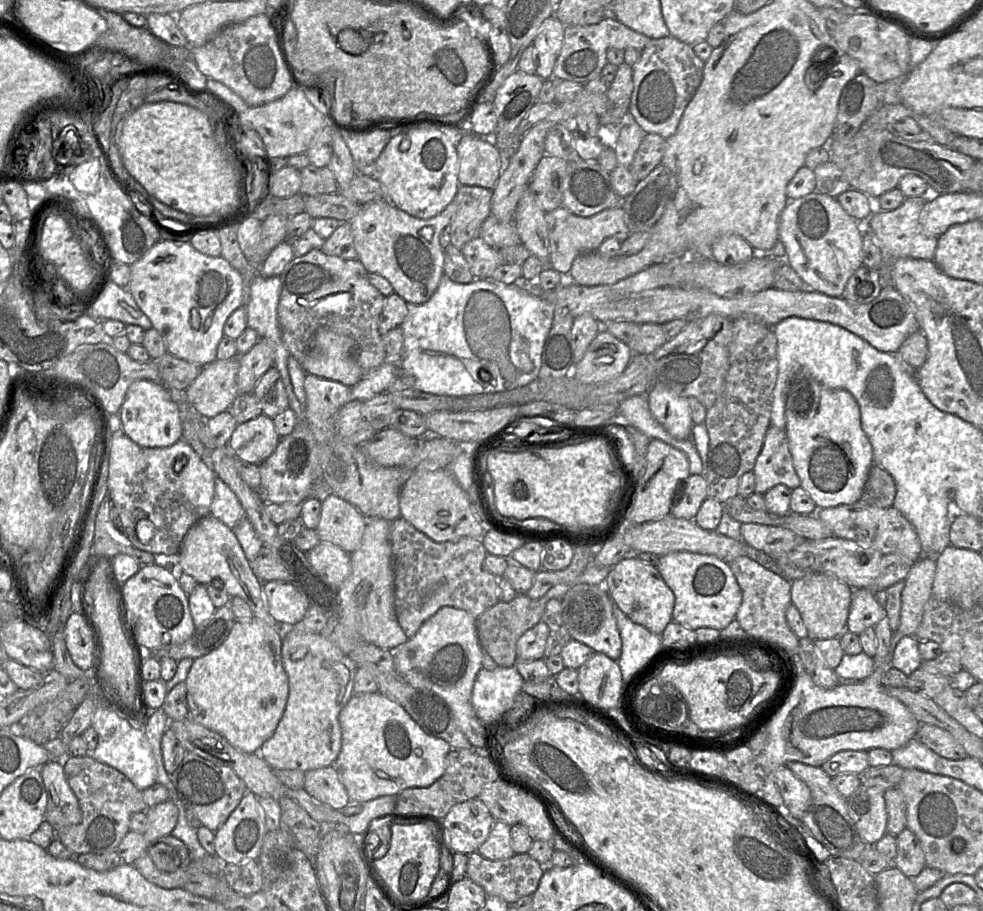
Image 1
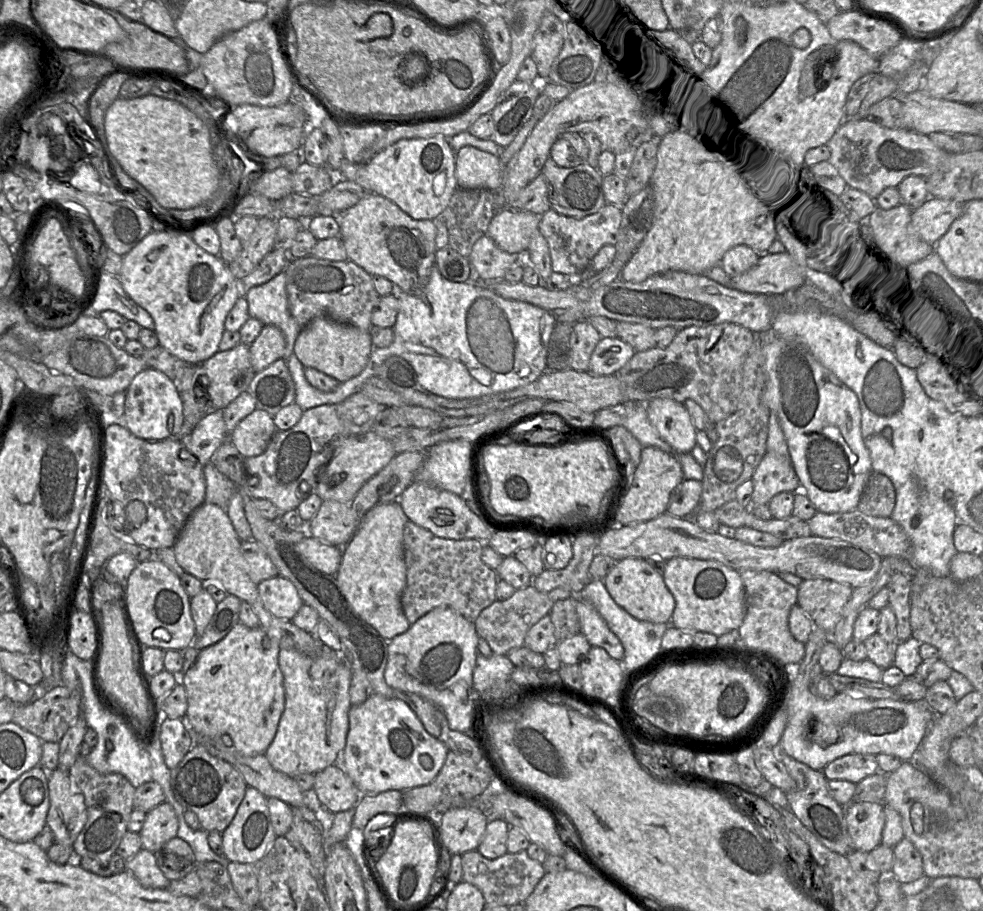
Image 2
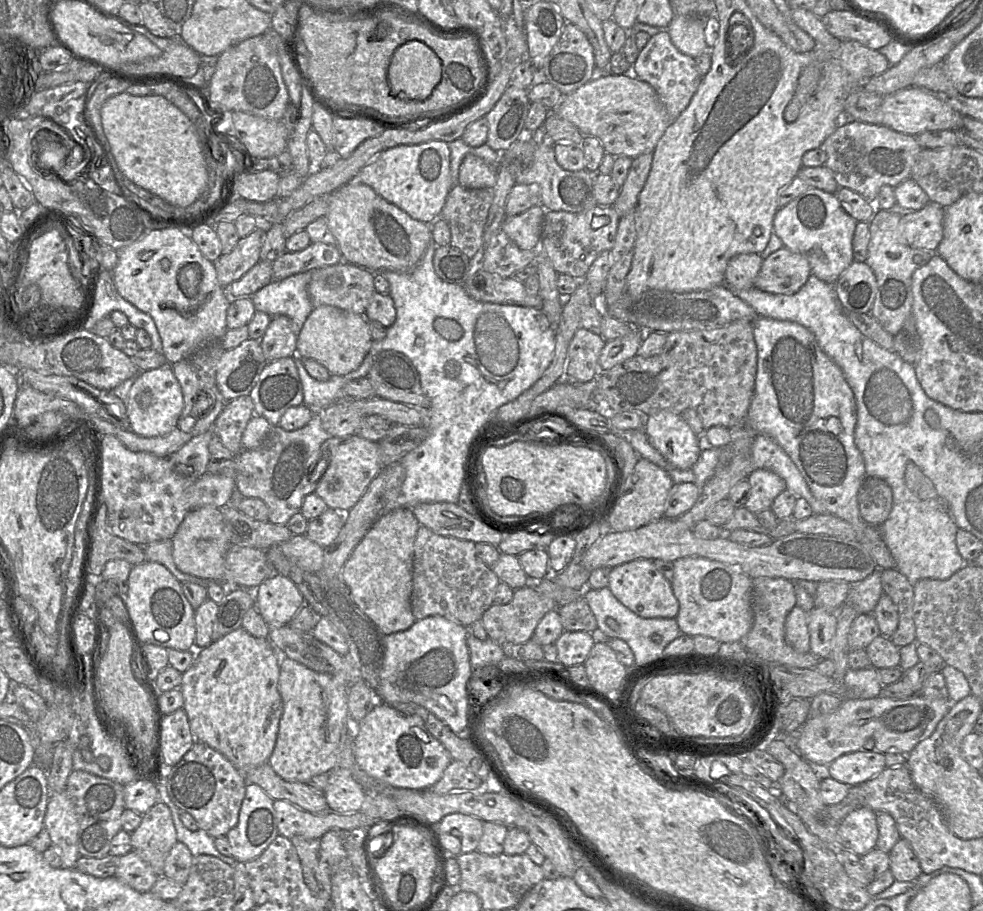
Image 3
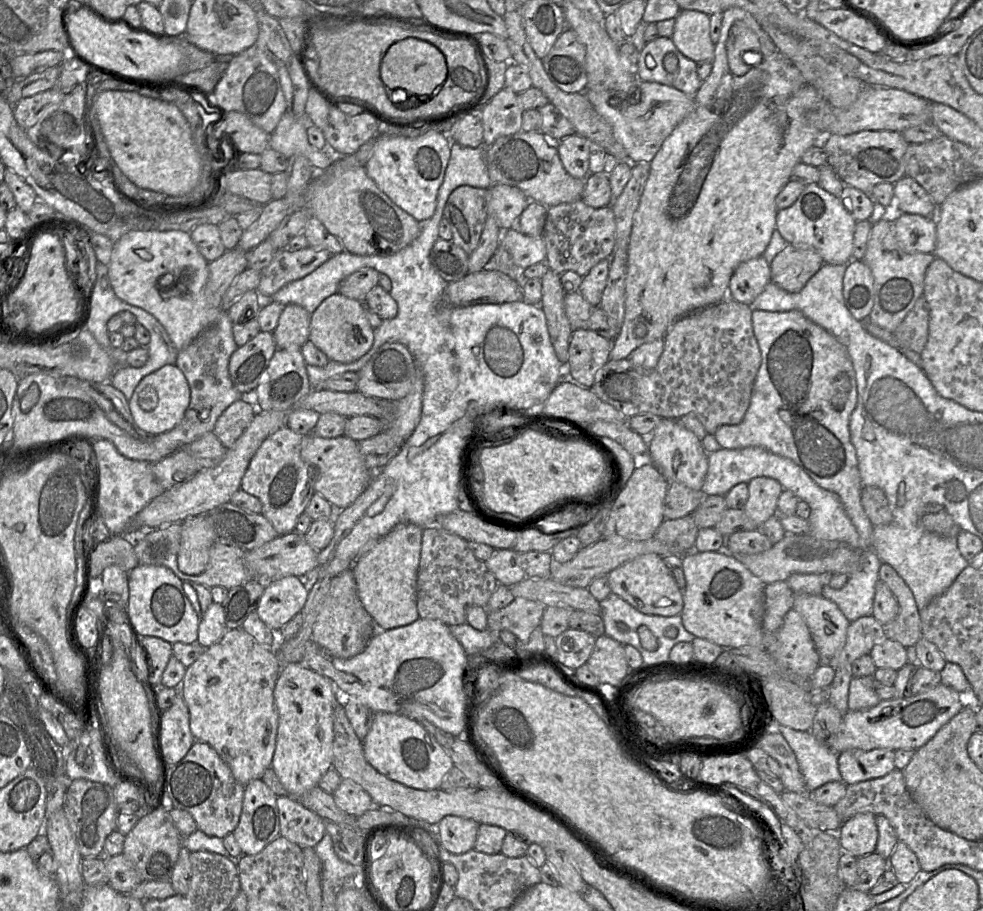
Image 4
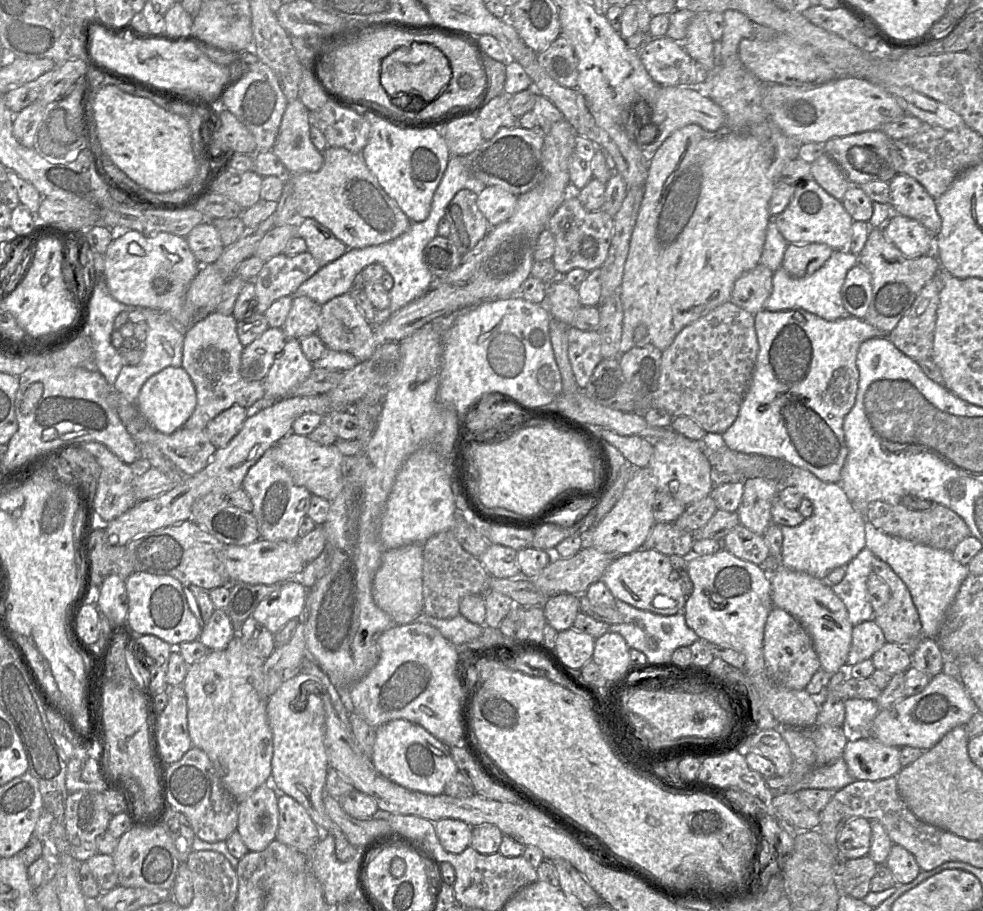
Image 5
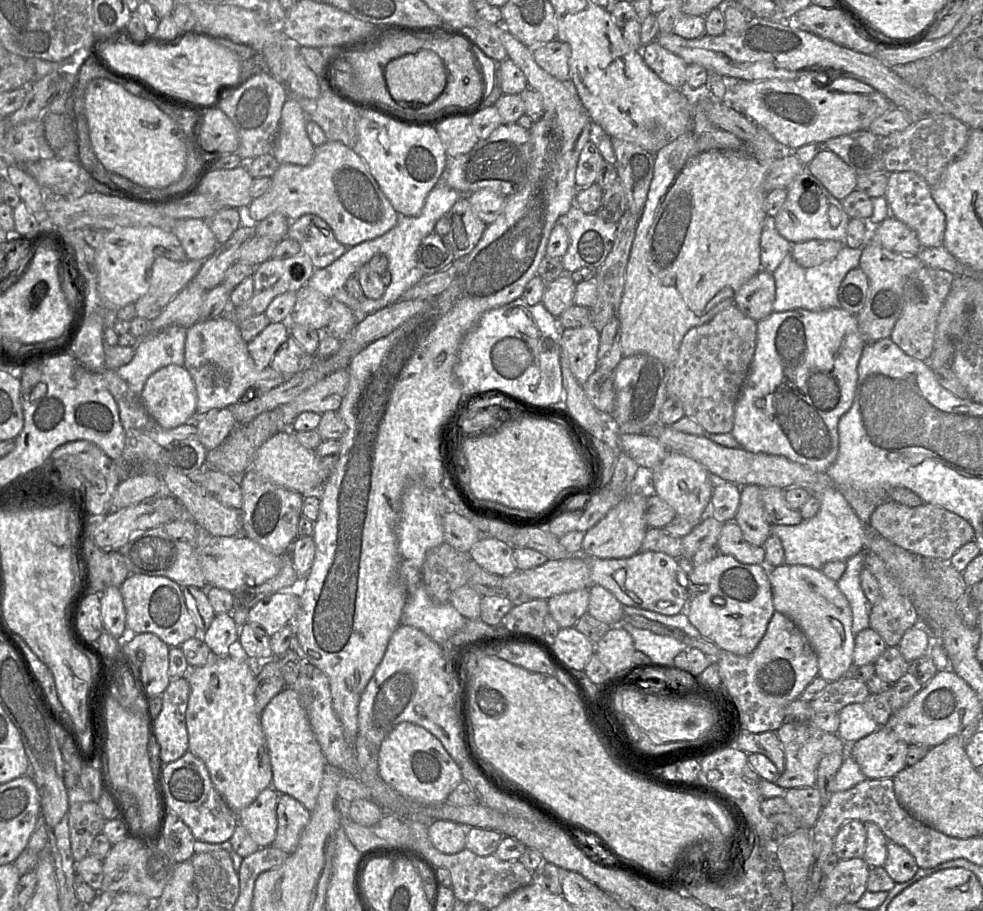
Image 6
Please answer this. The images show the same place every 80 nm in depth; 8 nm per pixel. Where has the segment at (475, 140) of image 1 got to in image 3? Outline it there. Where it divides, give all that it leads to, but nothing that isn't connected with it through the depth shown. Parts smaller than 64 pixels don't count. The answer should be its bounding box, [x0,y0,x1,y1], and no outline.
[457,154,497,189]

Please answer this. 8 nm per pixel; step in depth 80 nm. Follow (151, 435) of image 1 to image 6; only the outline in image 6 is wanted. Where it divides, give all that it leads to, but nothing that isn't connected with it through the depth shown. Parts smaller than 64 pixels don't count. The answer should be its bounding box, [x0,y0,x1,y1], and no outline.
[140,365,197,429]

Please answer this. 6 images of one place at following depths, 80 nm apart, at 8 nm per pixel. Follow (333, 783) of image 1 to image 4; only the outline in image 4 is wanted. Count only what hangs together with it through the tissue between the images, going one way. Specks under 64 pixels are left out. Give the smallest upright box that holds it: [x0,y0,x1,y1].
[332,779,374,816]

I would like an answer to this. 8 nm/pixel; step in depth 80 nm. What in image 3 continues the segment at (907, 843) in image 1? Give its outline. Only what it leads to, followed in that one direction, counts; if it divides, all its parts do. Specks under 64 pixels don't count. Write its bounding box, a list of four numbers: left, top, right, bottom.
[889,838,922,882]

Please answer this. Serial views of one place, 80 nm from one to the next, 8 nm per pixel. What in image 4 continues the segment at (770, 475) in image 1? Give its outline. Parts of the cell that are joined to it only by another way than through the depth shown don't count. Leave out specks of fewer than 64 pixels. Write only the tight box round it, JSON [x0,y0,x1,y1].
[743,477,783,528]

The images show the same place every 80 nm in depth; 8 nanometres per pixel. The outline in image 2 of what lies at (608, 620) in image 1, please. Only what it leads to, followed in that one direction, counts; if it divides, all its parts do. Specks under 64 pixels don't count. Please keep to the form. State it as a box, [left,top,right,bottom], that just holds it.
[577,596,624,662]

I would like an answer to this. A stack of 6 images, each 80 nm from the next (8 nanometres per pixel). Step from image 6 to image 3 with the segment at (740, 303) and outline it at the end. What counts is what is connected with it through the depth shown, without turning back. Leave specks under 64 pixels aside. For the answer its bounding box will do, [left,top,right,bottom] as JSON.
[724,253,762,290]

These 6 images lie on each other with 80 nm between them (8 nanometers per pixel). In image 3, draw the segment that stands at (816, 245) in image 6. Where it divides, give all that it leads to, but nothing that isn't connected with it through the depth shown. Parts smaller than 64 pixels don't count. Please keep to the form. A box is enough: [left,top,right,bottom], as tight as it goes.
[753,247,810,295]

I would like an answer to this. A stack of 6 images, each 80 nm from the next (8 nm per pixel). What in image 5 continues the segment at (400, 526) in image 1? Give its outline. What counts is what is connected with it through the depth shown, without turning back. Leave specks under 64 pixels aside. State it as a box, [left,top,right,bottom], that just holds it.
[423,530,490,619]

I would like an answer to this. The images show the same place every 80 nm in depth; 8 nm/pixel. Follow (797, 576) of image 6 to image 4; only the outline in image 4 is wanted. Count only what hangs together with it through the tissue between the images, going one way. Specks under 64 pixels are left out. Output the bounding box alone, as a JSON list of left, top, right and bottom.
[793,593,850,661]

